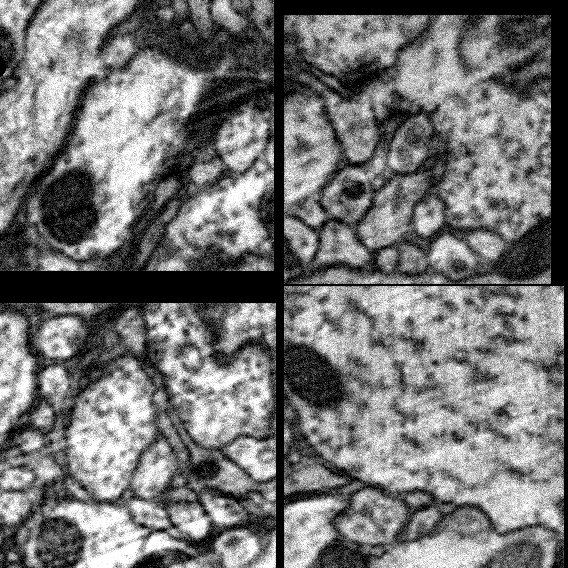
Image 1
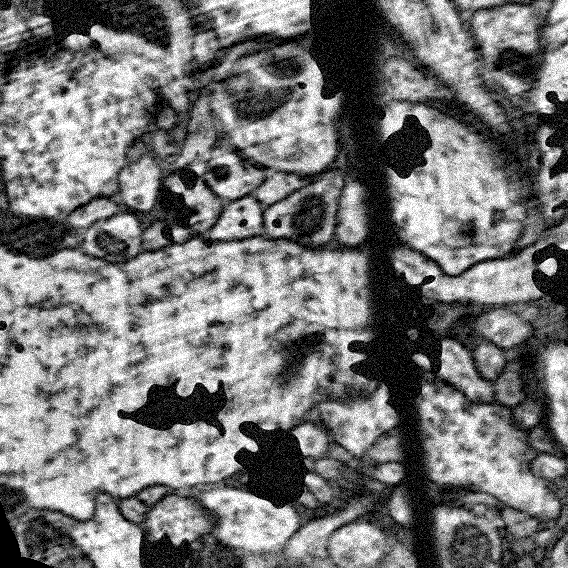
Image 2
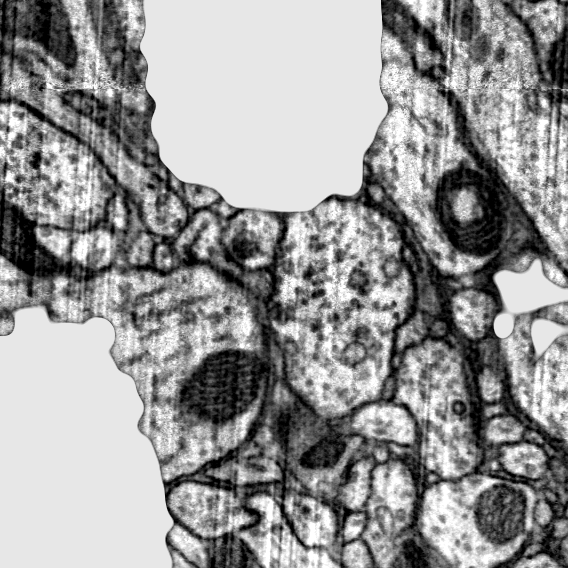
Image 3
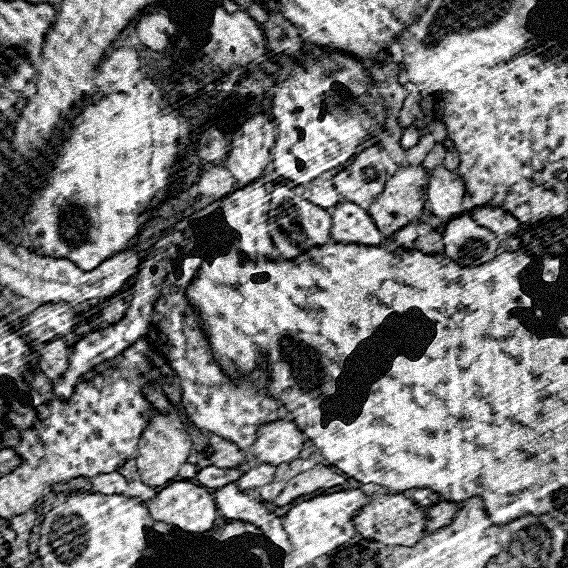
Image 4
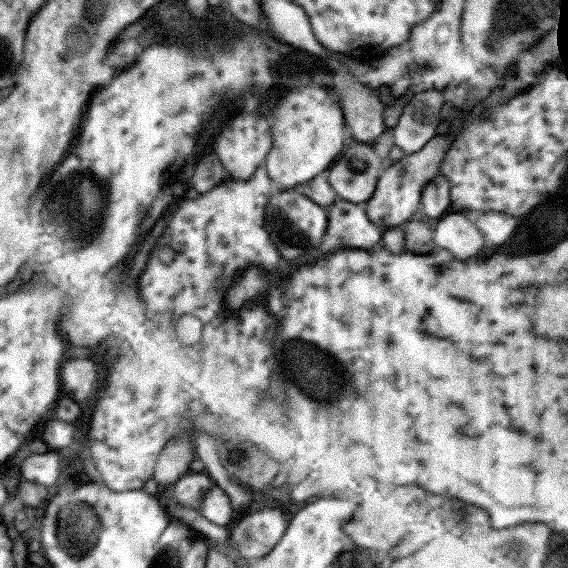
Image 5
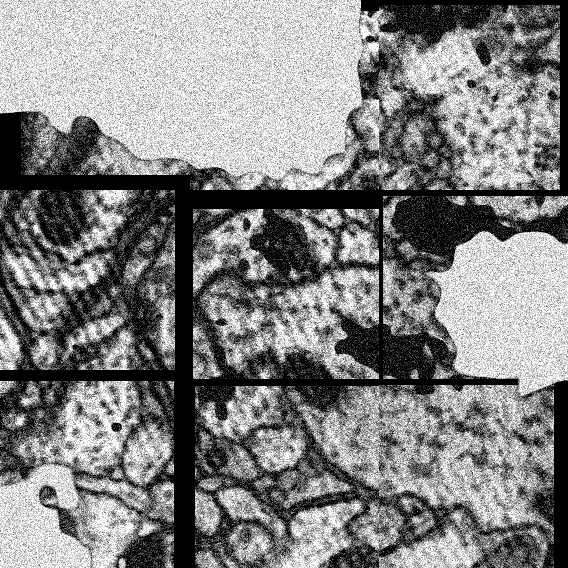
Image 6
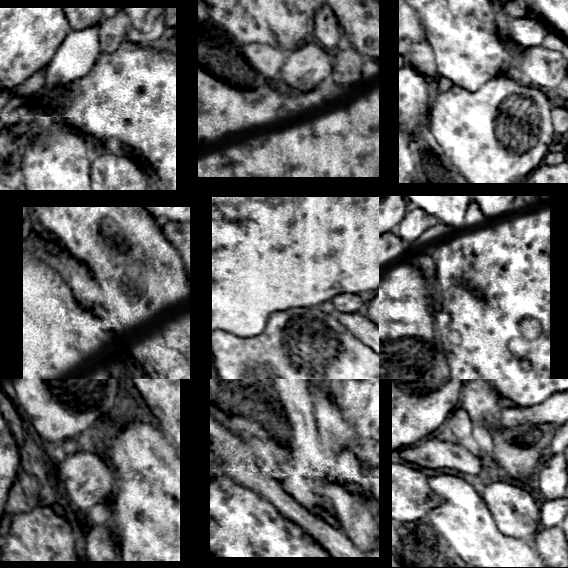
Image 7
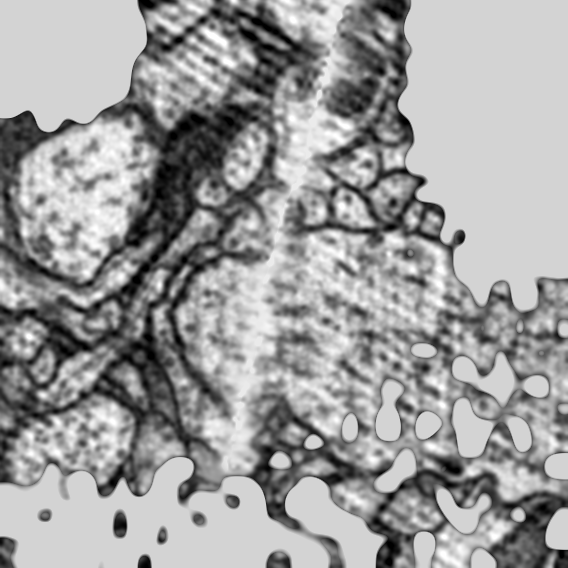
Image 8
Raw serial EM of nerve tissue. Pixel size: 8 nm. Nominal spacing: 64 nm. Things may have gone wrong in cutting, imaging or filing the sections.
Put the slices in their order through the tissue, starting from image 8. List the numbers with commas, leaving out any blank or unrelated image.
8, 2, 4, 6, 1, 5, 7, 3

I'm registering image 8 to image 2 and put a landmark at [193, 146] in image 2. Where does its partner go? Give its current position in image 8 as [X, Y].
[398, 137]

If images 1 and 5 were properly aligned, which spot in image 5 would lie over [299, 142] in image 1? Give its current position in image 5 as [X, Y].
[305, 119]

